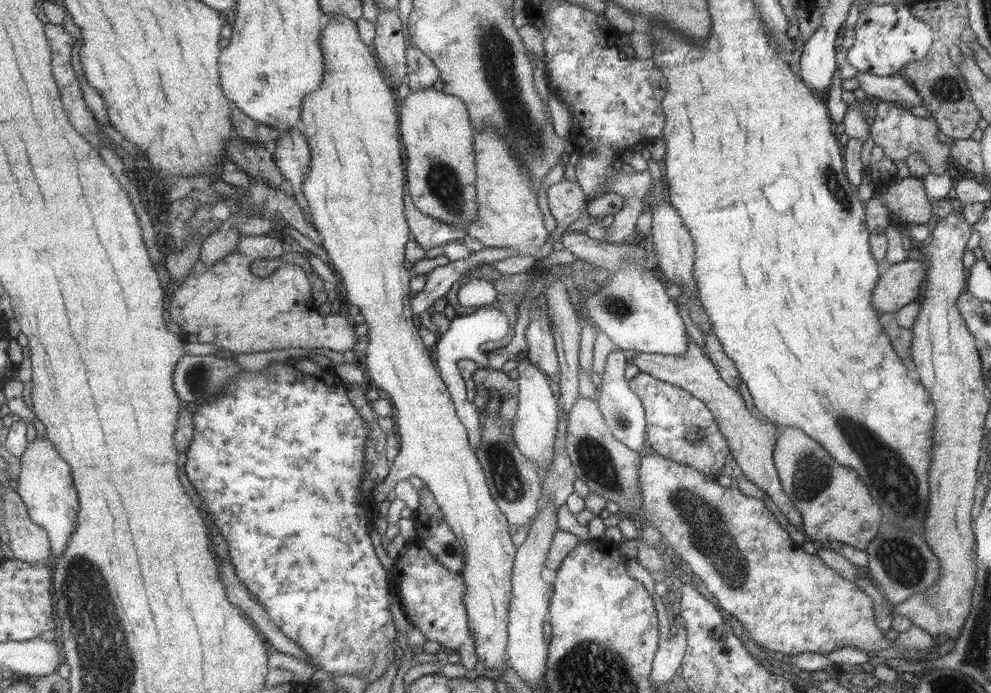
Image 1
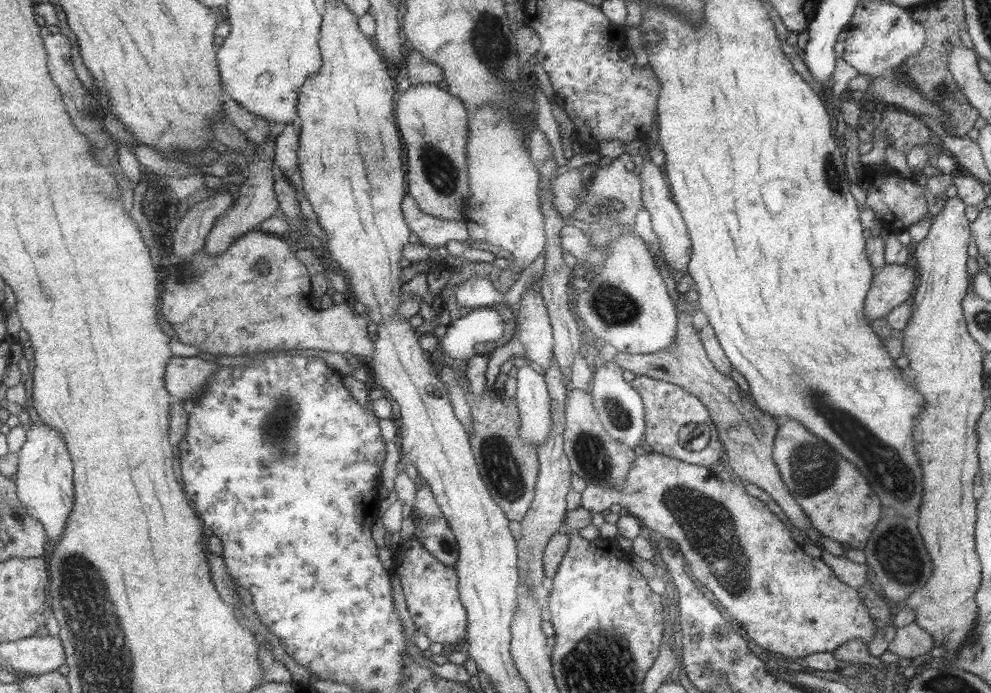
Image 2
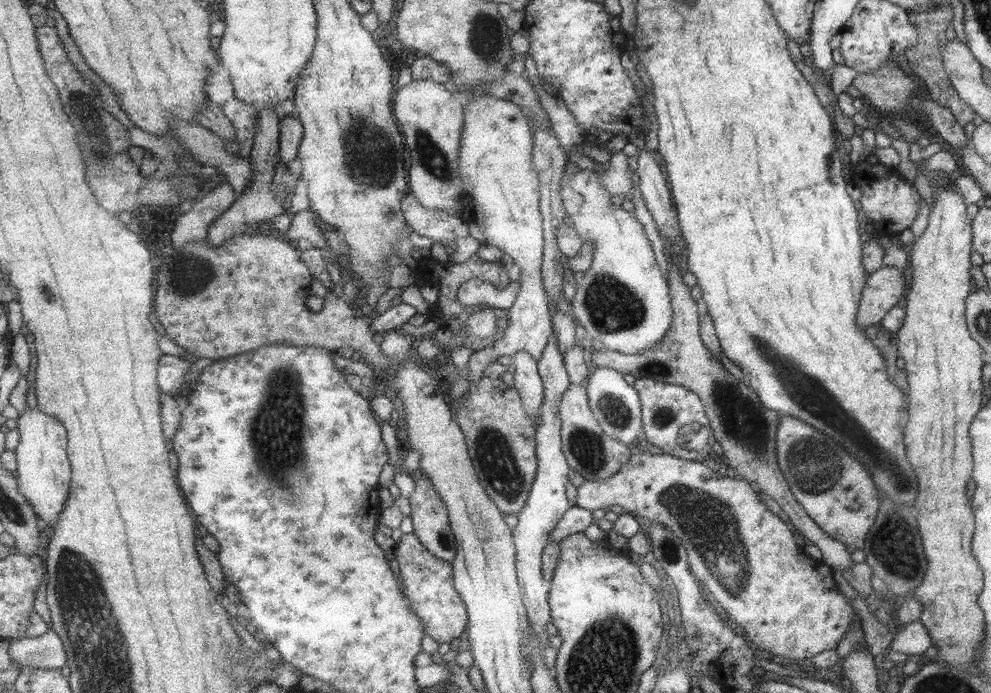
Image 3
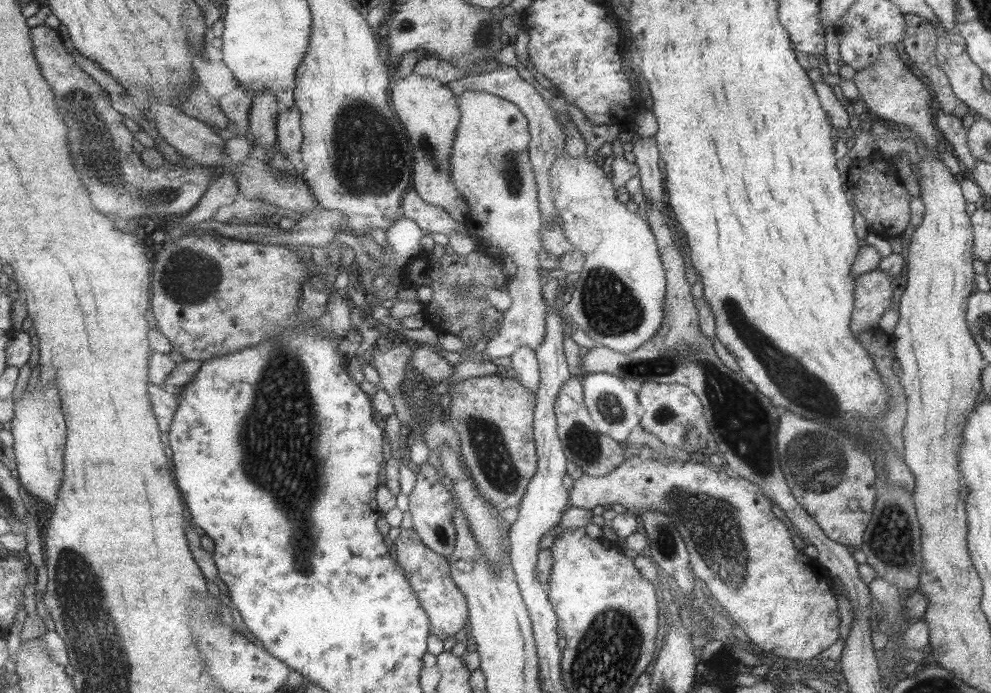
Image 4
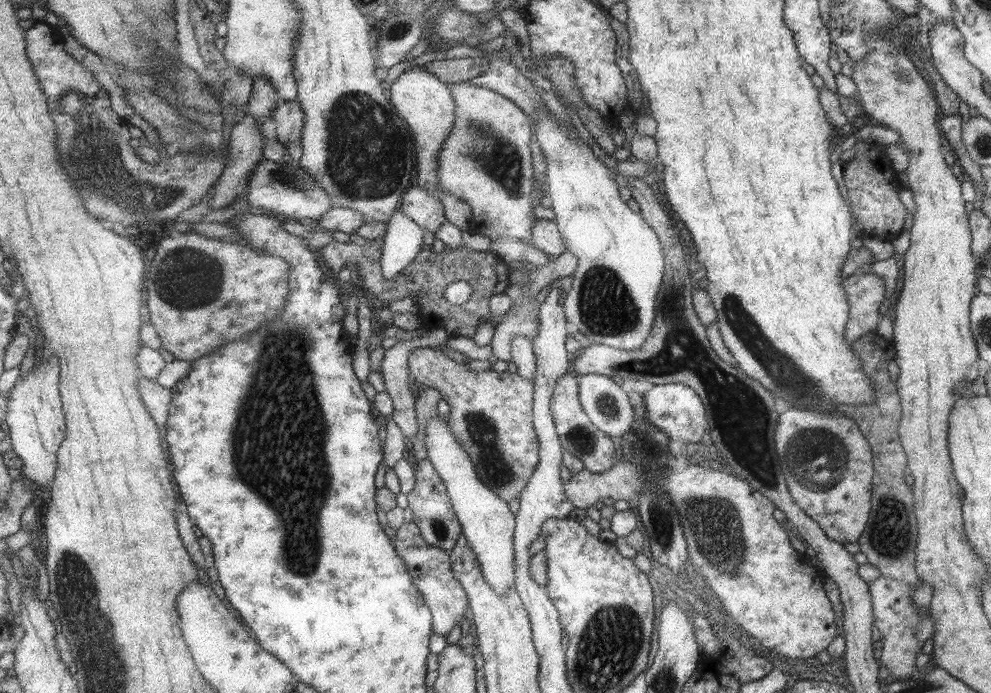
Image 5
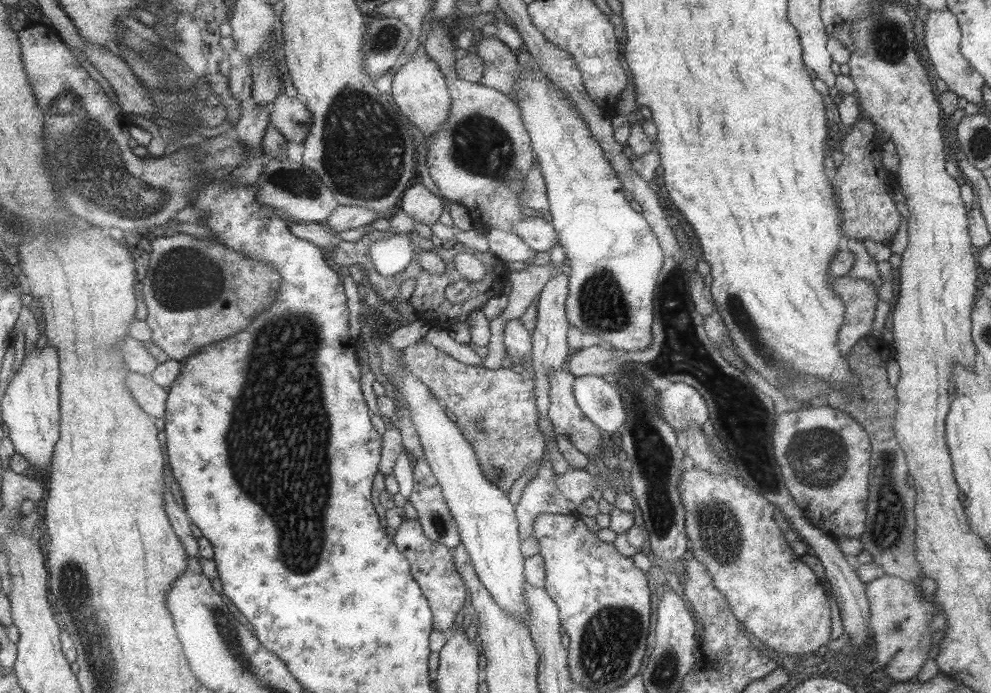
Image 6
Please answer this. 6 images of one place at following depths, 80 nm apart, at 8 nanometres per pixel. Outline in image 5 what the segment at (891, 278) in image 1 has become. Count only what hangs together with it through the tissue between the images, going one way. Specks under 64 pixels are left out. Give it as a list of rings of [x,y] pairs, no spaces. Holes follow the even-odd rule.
[[[859,273],[842,279],[848,297],[848,322],[844,328],[848,343],[875,330],[881,319],[880,306],[885,292],[884,280],[873,274]]]

